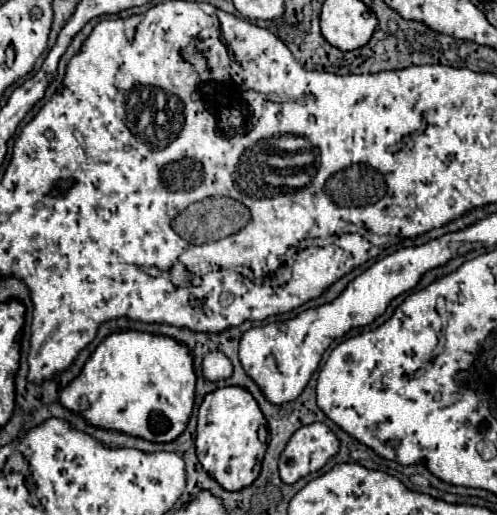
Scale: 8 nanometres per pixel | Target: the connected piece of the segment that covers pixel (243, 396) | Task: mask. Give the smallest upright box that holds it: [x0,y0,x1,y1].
[196,386,266,492]

